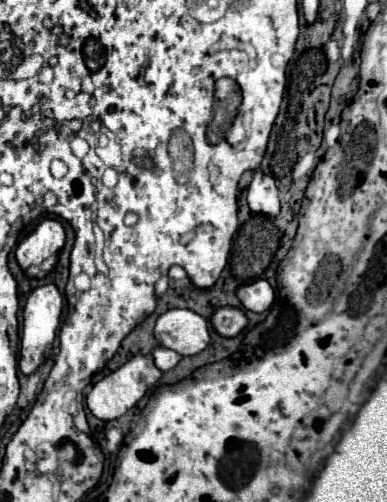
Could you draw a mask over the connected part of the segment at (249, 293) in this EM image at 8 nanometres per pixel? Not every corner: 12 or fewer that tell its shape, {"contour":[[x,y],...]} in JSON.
{"contour":[[266,279],[238,287],[246,309],[262,313],[274,303],[274,289]]}

